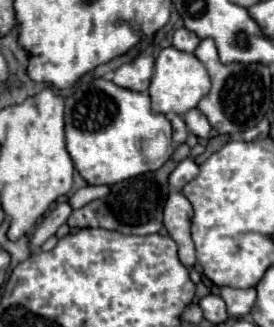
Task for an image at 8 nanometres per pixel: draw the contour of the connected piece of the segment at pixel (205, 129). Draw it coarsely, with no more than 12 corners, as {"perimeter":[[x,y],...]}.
{"perimeter":[[188,110],[184,118],[188,130],[198,138],[210,136],[210,124],[200,110]]}

